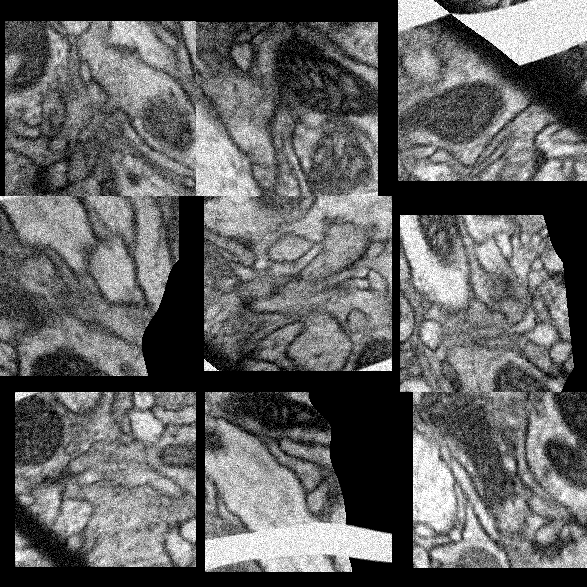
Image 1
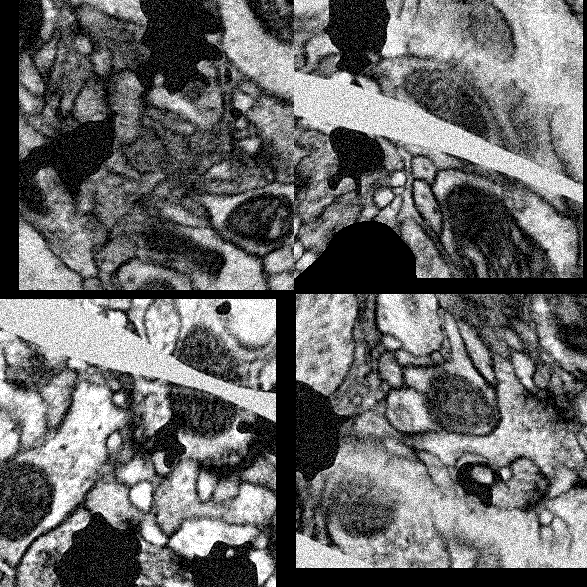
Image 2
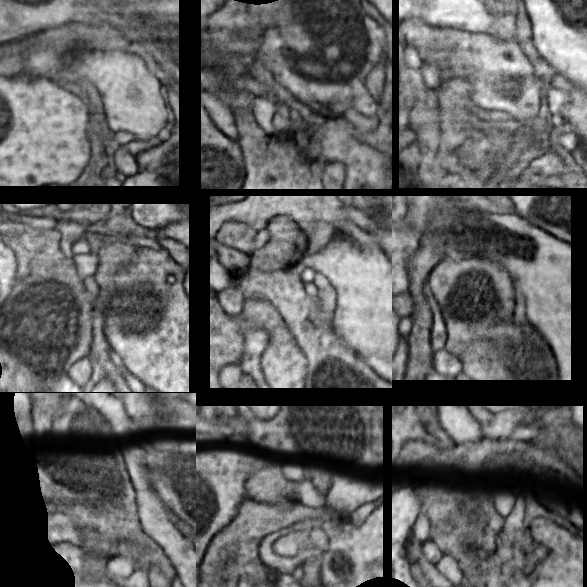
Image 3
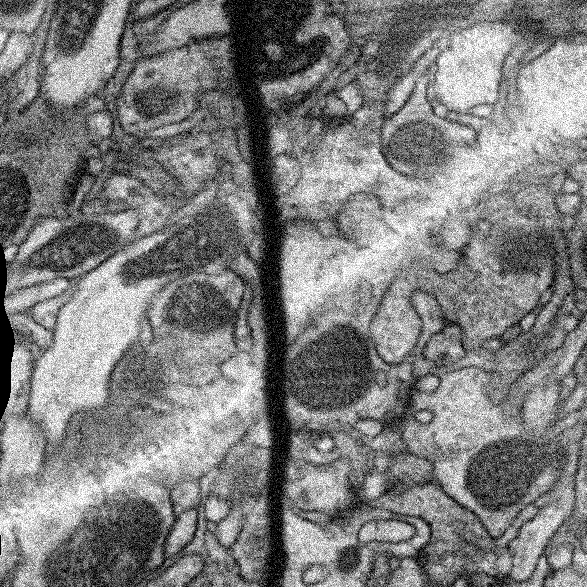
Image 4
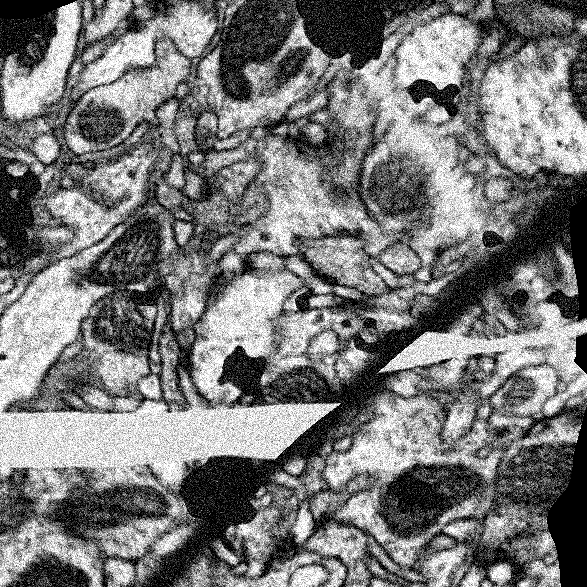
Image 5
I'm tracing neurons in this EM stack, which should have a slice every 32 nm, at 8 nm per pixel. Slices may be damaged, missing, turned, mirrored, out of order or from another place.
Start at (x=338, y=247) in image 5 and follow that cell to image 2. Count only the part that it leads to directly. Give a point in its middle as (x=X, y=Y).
(x=529, y=483)

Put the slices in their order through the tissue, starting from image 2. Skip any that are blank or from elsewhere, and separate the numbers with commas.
2, 3, 4, 1, 5

